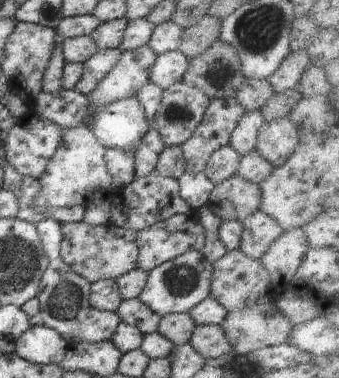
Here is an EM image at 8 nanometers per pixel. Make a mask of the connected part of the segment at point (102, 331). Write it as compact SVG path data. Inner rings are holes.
M44 219L38 221L35 226L48 258L48 266L41 280L42 285L36 294L40 302L38 316L41 317L41 324L58 332L69 345L110 341L116 327L122 322L120 315L114 311L101 311L90 305L91 283L72 272L60 256L63 238L61 224L52 219Z

